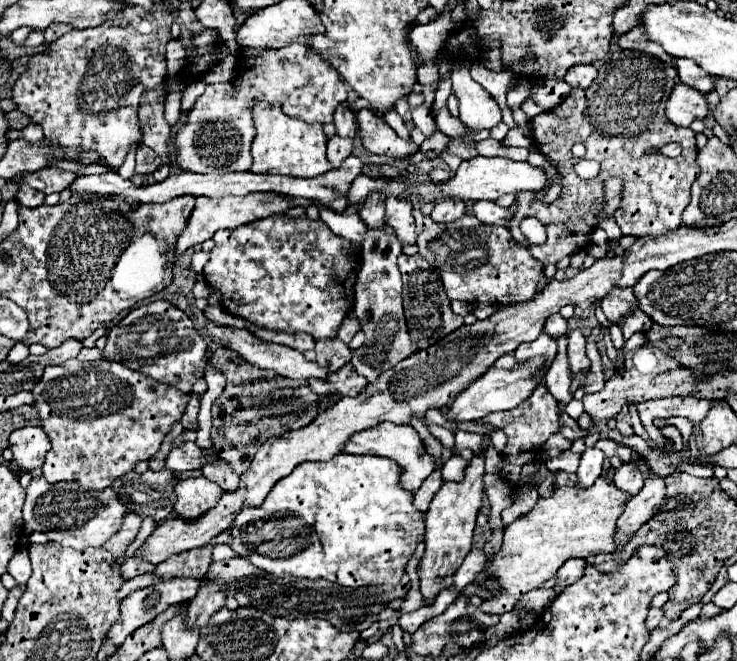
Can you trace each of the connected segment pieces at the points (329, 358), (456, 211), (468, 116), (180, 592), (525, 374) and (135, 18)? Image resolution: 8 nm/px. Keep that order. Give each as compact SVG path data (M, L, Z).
M324 338L316 340L316 362L320 366L326 366L330 372L340 370L344 364L348 364L352 358L352 352L346 342L338 338Z
M448 198L436 202L430 216L432 216L432 220L438 220L440 224L448 224L448 222L458 220L460 216L464 216L464 212L466 212L465 201Z
M456 62L450 78L459 103L459 119L472 130L494 128L500 122L500 106L478 82L470 78L468 66Z
M172 578L150 588L132 592L120 604L120 620L116 620L116 624L110 628L108 640L112 640L114 644L122 644L126 636L130 636L134 630L148 624L152 618L176 604L174 600L192 600L198 588L200 582L194 578Z
M536 356L536 358L532 358L532 360L520 362L520 364L516 364L512 370L498 370L498 368L492 366L492 368L484 374L484 378L472 382L472 384L470 384L464 392L460 392L460 396L456 396L456 400L450 404L450 418L452 418L454 422L446 420L440 408L428 410L426 420L428 420L428 422L434 422L434 424L438 424L438 426L444 426L444 428L448 428L448 430L452 430L452 432L456 432L458 422L464 422L464 420L480 420L480 418L484 418L484 416L490 414L490 412L516 408L522 400L526 400L526 398L532 396L532 392L534 392L534 388L536 388L538 384L544 382L544 380L538 380L538 374L540 374L540 370L544 370L544 366L546 366L546 358L544 358L544 356Z
M154 2L154 8L146 12L140 6L126 6L124 12L114 16L102 26L86 30L70 30L62 38L50 44L50 54L36 54L30 58L28 70L20 76L12 90L12 100L18 108L32 118L32 122L44 128L44 136L66 148L94 148L100 152L114 170L118 170L134 142L140 142L138 106L140 96L166 80L166 44L172 40L172 6Z

